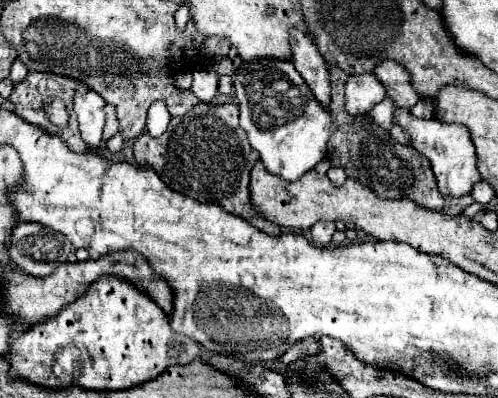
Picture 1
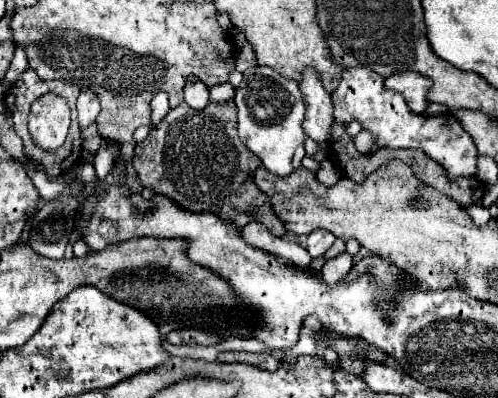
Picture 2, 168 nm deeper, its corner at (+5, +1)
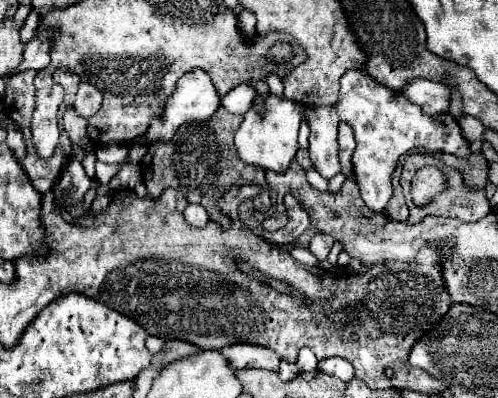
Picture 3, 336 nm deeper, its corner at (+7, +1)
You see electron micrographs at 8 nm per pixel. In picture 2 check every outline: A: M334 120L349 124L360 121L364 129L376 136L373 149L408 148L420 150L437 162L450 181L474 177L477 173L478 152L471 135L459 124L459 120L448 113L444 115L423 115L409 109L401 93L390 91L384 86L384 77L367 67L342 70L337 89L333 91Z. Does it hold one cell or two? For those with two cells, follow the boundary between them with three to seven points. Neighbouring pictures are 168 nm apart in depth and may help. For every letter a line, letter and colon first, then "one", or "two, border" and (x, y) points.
A: one

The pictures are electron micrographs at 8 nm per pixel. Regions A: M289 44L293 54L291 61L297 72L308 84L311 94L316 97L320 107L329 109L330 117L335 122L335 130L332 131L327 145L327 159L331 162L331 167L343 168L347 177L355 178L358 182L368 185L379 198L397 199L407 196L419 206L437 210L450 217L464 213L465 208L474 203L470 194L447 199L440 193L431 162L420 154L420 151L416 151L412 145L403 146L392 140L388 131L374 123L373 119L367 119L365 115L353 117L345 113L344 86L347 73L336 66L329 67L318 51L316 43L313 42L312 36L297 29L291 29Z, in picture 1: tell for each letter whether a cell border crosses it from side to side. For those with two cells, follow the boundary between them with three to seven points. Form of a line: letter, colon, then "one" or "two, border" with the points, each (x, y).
A: two, border (329, 67), (330, 88), (329, 108)

